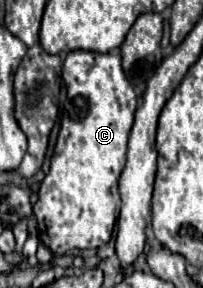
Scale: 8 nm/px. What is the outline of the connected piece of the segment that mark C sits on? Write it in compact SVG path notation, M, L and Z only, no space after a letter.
M85 50L69 52L63 62L63 80L67 84L67 100L63 102L61 130L57 136L55 152L51 156L49 172L39 188L39 202L33 208L33 214L37 218L39 240L55 256L63 256L71 250L95 250L111 240L111 232L119 216L117 180L125 164L127 138L137 108L135 90L123 72L121 56L117 52L109 54Z

